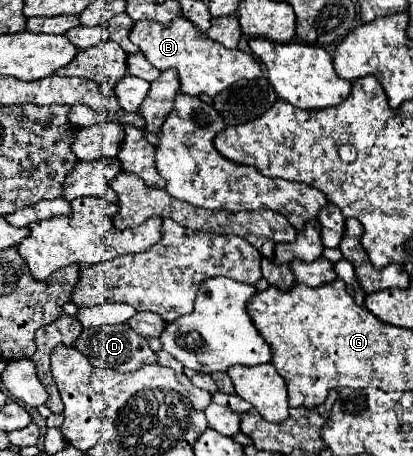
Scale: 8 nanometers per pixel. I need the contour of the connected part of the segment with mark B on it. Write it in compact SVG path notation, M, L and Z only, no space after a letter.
M176 17L168 25L158 21L136 21L130 31L130 41L140 47L146 59L158 69L176 69L180 77L180 93L186 95L218 95L230 83L238 79L256 79L260 75L260 63L240 49L226 49L206 39L186 17Z

